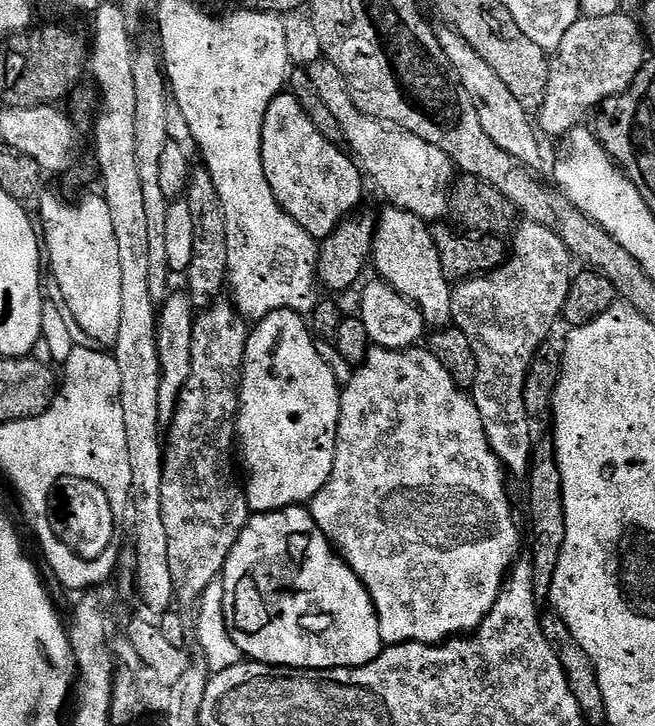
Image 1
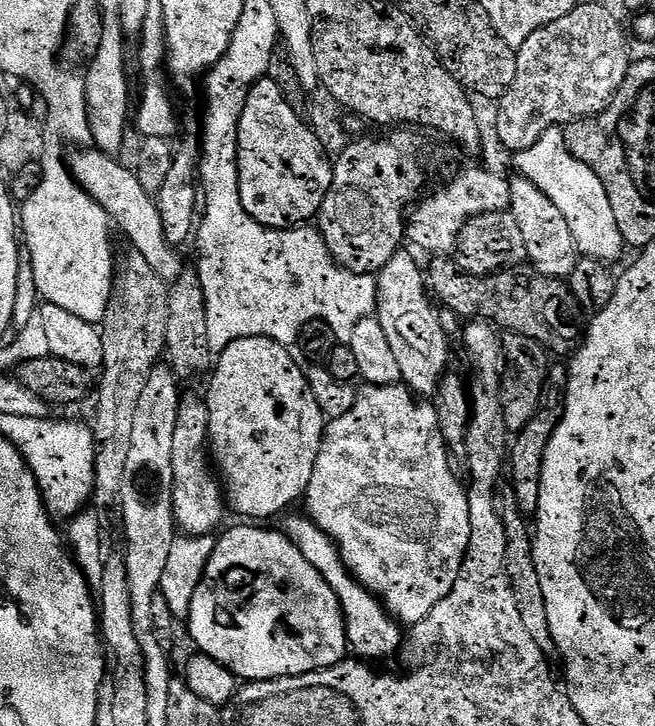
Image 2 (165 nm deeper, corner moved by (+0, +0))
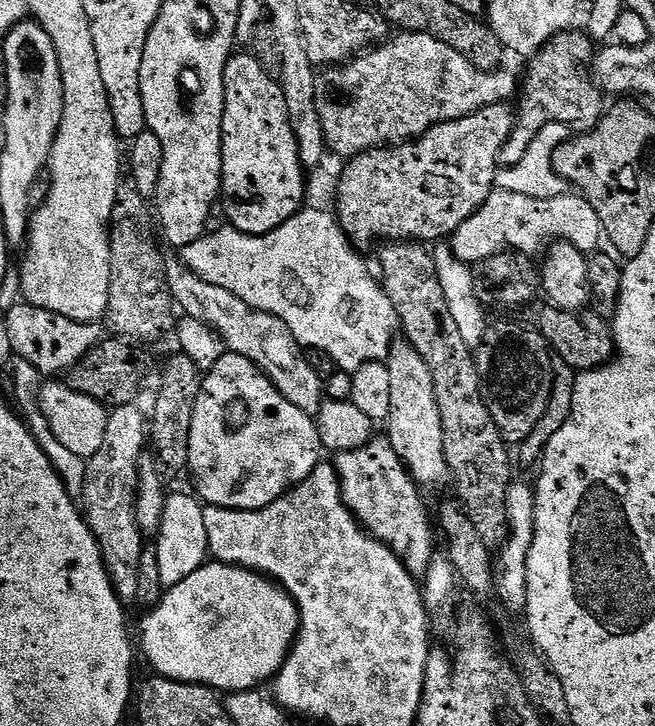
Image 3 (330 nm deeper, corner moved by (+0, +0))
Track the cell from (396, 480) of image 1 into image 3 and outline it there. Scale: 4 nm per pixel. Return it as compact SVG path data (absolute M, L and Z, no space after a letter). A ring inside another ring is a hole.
M373 438L368 444L352 452L342 452L335 457L334 467L340 479L340 489L344 495L344 504L352 511L360 527L369 532L376 540L386 545L413 576L420 578L429 571L432 564L432 551L436 548L436 540L432 537L434 520L428 517L428 508L420 497L421 485L408 475L408 469L400 460L400 456L386 438Z

